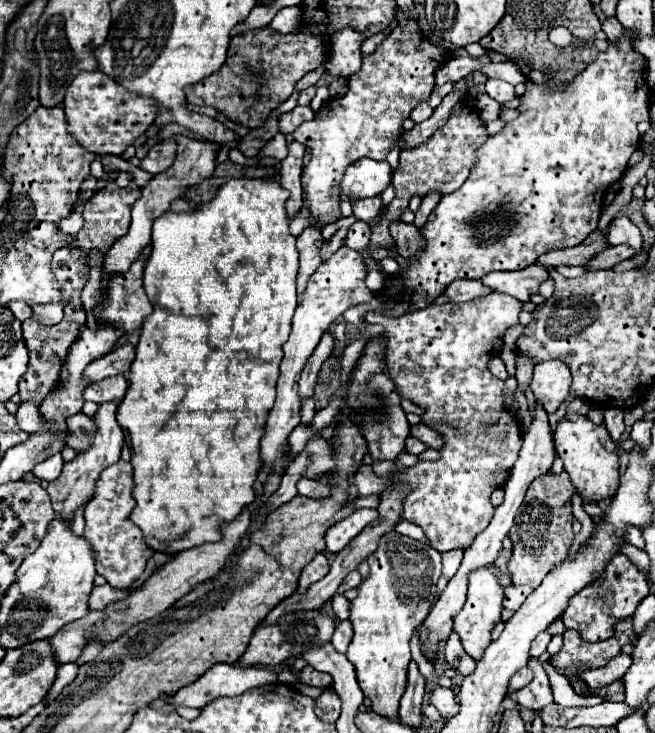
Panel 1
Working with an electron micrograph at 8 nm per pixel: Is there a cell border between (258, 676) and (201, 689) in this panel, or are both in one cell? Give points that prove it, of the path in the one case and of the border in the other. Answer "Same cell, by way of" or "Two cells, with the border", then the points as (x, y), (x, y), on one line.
Same cell, by way of (229, 677)

